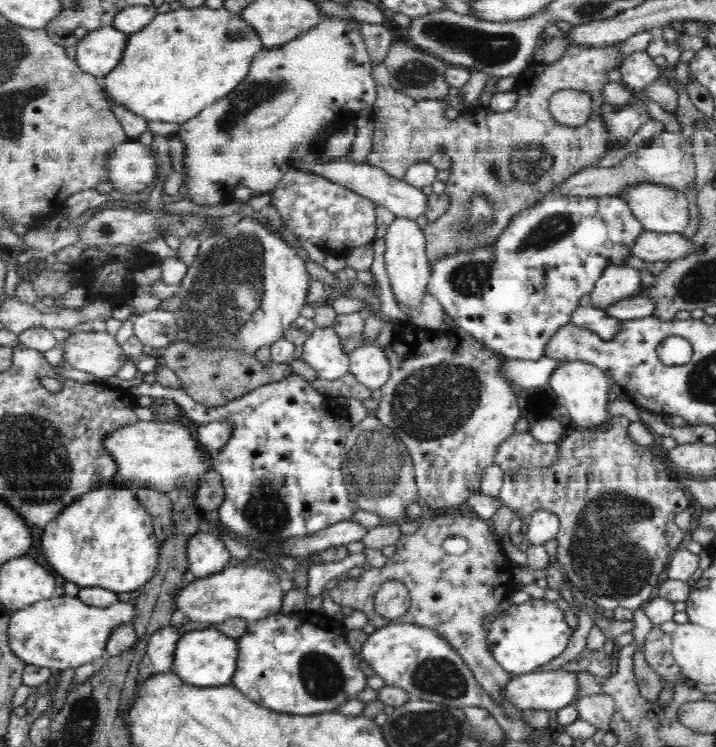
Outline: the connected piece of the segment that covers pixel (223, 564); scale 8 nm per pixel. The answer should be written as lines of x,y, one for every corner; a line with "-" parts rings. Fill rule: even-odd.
202,529
186,545
186,558
189,572
205,579
227,568
232,556
218,535

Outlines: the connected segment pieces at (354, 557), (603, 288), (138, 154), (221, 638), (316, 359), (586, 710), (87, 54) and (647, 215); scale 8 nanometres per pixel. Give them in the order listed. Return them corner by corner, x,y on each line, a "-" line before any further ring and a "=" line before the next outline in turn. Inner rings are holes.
363,551
350,553
344,560
338,562
322,563
312,566
308,570
307,597
316,598
320,595
325,595
325,585
333,579
345,577
348,571
355,567
366,567
365,554
=
612,264
602,272
591,290
589,304
604,309
633,296
640,285
641,271
629,265
=
128,140
115,146
107,161
108,181
114,189
126,194
141,192
154,182
158,173
157,154
151,146
=
216,628
192,630
178,640
174,651
172,670
186,684
197,686
222,686
230,684
237,670
238,640
232,639
=
326,322
317,323
311,337
303,344
302,357
324,380
340,379
350,373
349,356
342,349
334,329
=
607,694
584,696
576,704
580,719
590,722
597,728
607,730
612,716
617,712
614,698
=
113,26
99,28
81,38
75,60
84,72
102,78
120,63
128,40
128,33
=
646,182
616,195
628,201
630,212
641,222
644,231
682,234
689,224
684,191

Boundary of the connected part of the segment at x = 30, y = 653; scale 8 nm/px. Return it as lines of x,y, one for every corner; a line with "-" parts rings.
55,595
20,611
14,611
9,620
9,642
13,653
25,664
35,664
52,671
78,668
88,662
103,660
106,642
112,630
122,623
132,624
138,608
130,602
118,601
105,608
82,603
77,597

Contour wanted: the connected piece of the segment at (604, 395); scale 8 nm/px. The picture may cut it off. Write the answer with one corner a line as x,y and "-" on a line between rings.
563,361
549,378
549,385
554,391
556,400
567,410
569,417
578,426
596,426
608,422
608,376
590,363
582,361

